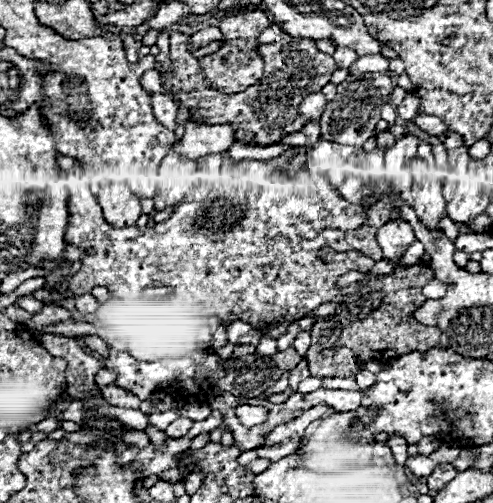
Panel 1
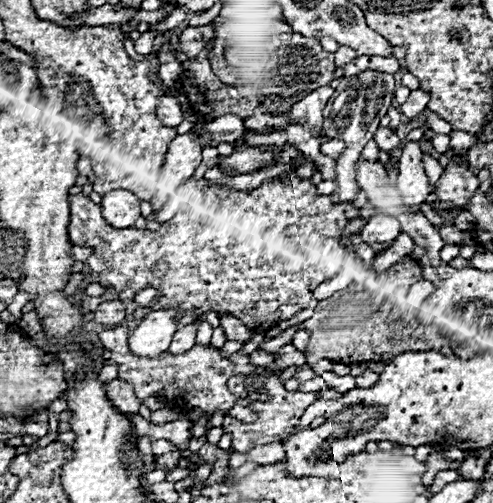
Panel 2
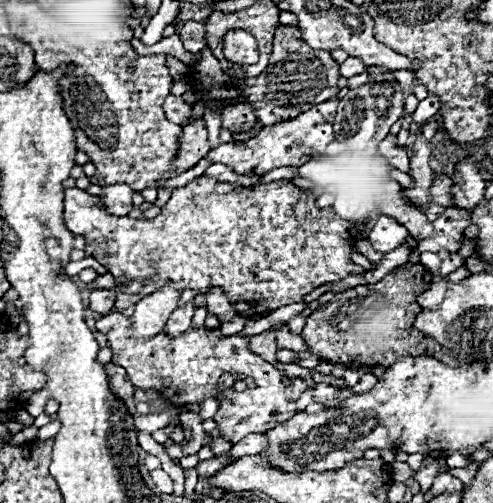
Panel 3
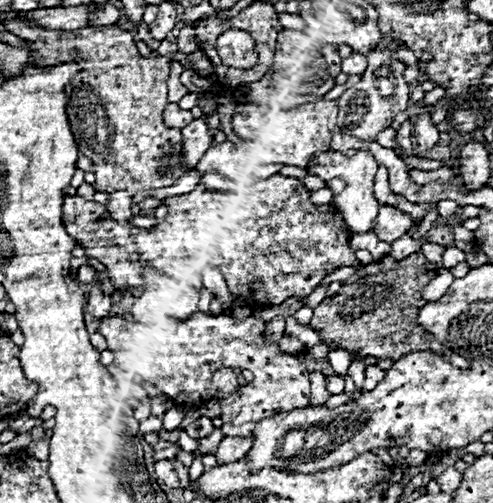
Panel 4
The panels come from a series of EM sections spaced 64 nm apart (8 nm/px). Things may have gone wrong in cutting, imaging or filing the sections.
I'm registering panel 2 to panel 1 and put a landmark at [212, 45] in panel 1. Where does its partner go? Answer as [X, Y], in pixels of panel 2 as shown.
[212, 42]

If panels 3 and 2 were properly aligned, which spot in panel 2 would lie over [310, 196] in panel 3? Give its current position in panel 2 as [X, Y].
[302, 185]

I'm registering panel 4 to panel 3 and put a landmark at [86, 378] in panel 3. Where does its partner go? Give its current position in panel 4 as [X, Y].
[84, 384]

